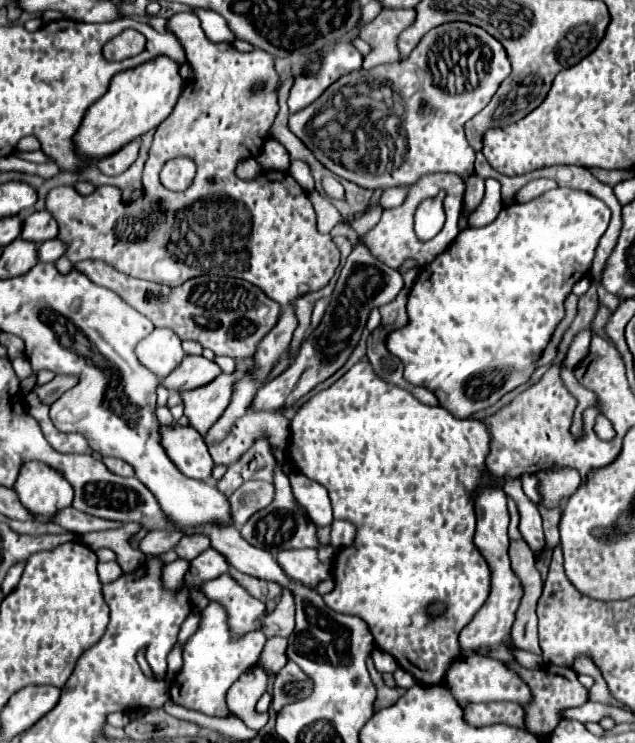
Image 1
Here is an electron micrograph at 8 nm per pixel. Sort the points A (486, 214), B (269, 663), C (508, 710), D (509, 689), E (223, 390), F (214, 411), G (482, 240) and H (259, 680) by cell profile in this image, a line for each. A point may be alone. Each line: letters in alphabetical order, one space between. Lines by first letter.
A
B
C
D
E F
G
H

